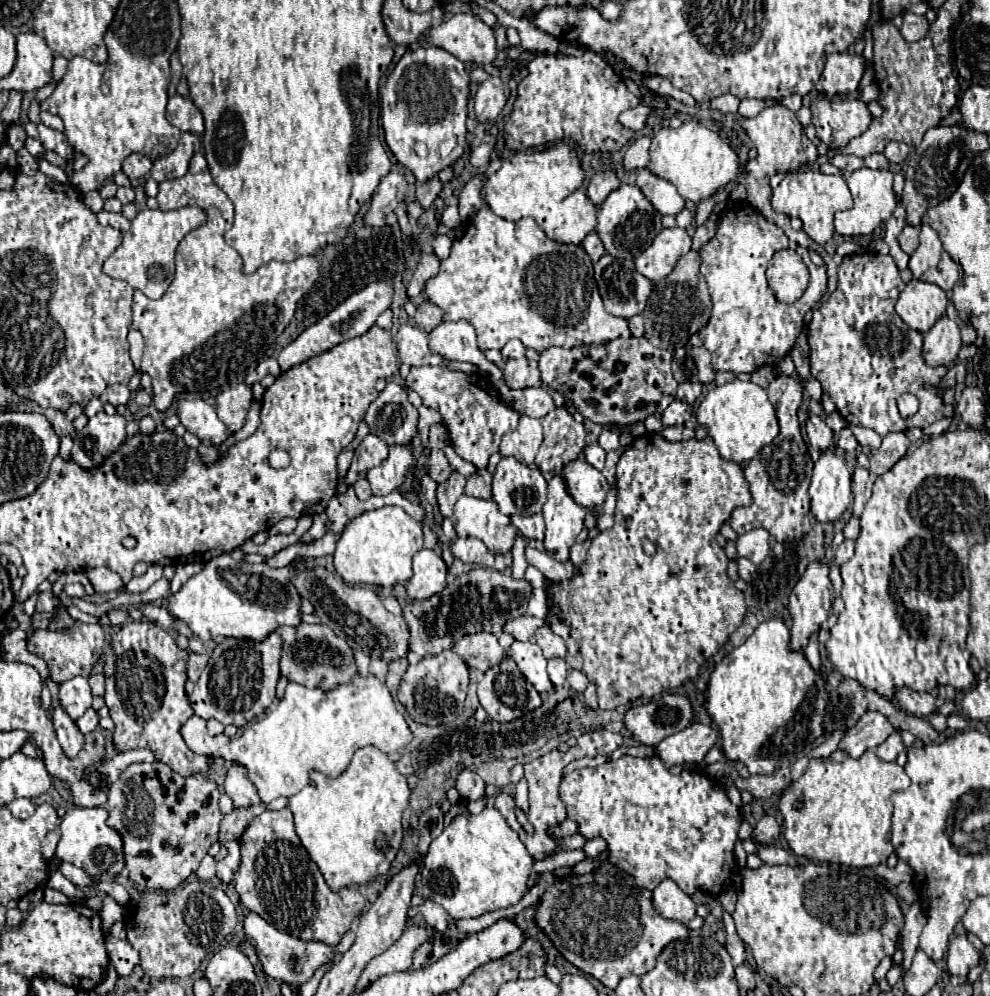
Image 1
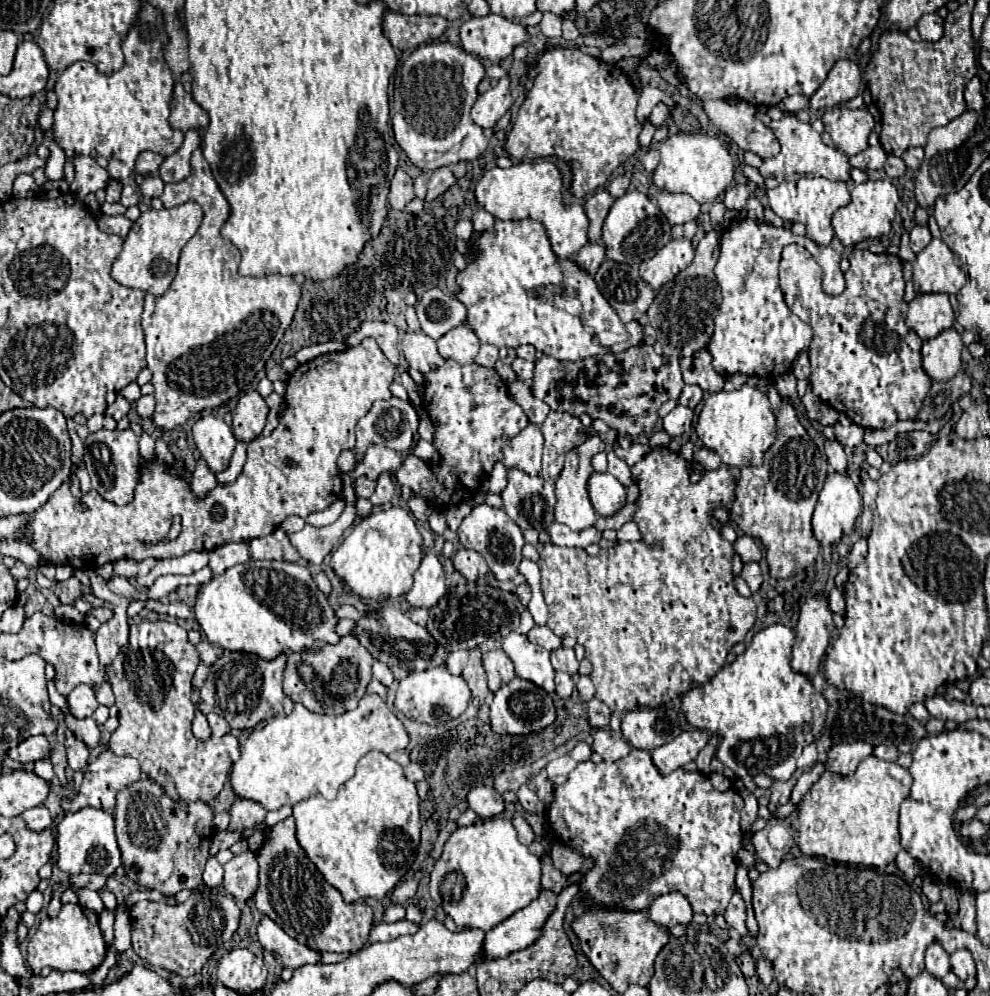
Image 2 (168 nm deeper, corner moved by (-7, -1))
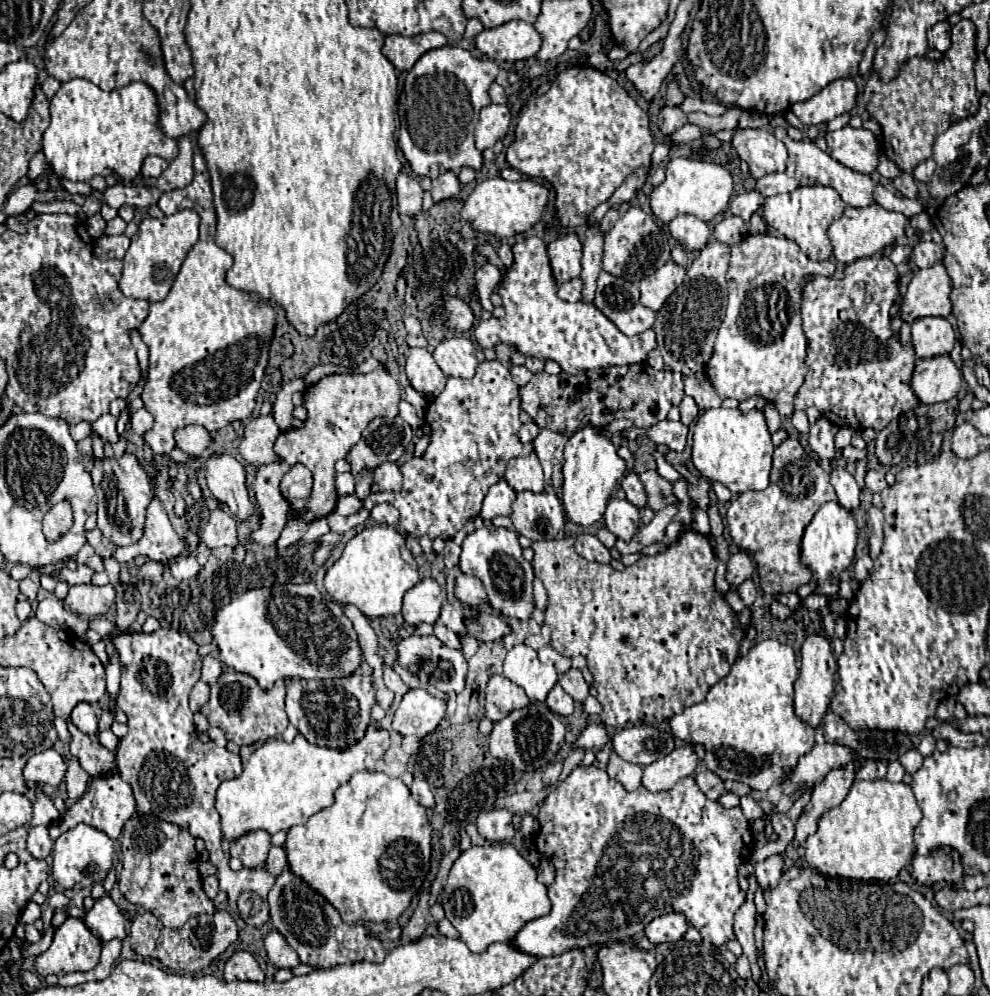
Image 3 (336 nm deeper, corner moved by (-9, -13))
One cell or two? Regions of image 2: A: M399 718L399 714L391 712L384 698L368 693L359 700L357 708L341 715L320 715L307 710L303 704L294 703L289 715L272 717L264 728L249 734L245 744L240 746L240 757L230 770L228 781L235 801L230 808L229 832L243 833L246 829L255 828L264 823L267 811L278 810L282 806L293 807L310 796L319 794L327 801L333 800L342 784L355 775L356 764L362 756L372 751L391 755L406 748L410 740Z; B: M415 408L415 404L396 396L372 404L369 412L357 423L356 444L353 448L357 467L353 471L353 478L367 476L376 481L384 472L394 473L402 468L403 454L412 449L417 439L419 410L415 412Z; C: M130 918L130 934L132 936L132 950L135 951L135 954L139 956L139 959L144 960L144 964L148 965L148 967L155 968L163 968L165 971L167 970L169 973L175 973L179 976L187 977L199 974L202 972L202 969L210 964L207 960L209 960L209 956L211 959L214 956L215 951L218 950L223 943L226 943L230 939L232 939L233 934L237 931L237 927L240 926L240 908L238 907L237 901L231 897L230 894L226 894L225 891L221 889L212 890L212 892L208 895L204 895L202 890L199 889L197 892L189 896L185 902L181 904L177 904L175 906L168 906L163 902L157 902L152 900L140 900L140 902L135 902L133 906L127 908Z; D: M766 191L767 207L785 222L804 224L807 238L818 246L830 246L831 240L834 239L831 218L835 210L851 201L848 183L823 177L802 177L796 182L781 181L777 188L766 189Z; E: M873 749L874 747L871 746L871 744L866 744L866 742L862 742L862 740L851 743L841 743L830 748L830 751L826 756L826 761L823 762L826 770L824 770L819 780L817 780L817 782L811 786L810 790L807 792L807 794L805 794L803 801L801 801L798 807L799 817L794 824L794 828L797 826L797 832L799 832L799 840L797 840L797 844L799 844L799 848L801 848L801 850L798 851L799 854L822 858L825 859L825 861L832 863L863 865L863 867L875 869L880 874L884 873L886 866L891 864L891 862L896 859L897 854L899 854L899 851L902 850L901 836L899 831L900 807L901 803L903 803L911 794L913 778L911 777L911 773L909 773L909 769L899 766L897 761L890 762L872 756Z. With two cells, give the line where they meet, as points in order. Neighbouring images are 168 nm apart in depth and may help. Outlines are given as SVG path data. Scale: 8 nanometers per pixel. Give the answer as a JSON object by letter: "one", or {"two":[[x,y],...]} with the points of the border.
{"A":{"two":[[235,797],[252,799],[260,803],[267,810]]},"B":{"two":[[402,454],[386,445],[374,444],[365,451],[357,466]]},"C":"one","D":"one","E":{"two":[[871,755],[866,757],[850,775],[839,775],[829,769],[826,770]]}}

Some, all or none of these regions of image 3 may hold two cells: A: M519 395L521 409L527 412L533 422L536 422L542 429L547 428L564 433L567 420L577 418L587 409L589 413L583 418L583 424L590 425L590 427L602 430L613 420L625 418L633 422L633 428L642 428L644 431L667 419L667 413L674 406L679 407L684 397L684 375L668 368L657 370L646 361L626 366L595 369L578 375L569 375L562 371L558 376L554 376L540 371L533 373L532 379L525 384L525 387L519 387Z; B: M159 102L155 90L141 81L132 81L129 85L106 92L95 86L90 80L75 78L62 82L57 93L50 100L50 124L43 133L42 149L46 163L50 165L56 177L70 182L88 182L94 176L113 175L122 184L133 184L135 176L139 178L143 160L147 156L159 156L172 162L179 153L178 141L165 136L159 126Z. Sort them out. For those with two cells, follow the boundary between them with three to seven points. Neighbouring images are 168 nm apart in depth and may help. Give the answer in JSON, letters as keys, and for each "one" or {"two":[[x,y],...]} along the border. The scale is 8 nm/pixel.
{"A":"one","B":"one"}

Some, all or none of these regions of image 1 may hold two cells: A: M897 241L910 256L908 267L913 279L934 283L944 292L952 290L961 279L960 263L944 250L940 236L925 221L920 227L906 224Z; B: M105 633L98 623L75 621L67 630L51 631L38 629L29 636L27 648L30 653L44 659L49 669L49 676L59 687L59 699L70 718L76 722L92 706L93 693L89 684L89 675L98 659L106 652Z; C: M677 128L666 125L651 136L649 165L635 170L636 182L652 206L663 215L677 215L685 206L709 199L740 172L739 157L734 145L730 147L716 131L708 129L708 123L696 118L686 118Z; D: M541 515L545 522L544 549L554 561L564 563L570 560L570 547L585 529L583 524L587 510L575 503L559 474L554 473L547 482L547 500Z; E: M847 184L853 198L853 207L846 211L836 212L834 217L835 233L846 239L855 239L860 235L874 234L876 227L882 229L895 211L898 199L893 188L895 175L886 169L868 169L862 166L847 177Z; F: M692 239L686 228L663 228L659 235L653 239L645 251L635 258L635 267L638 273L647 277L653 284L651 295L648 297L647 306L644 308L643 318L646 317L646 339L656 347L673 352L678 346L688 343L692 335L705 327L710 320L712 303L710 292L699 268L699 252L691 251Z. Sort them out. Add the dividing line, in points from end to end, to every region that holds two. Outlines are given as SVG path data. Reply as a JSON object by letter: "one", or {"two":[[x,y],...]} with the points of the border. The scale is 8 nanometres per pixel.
{"A":{"two":[[920,227],[918,245],[911,255]]},"B":{"two":[[88,678],[77,674],[63,680],[59,684]]},"C":{"two":[[646,167],[668,180],[688,204]]},"D":"one","E":"one","F":{"two":[[690,251],[686,252],[665,276],[652,283]]}}

